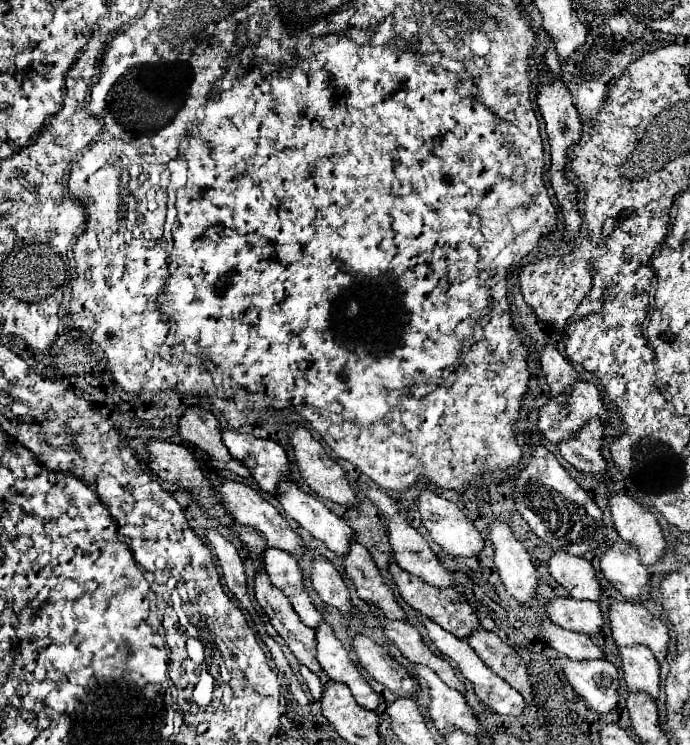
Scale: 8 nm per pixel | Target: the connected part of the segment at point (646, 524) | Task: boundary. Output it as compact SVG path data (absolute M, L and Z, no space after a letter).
M612 495L610 513L618 535L638 549L640 563L654 565L664 557L668 543L654 513L646 511L628 495Z

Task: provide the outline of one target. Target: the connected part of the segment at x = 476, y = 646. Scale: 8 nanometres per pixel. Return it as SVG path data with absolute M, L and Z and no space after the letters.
M486 629L472 633L468 637L468 645L496 675L500 675L506 683L520 691L528 703L532 703L534 693L526 675L526 663L512 647L508 647L496 633L490 633Z

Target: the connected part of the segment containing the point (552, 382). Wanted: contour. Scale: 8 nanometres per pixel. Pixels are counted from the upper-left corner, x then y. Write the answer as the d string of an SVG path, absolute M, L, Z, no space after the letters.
M546 345L542 349L542 369L546 373L546 381L550 385L550 395L556 397L560 391L568 391L568 385L576 383L580 375L574 367L554 349L554 345Z

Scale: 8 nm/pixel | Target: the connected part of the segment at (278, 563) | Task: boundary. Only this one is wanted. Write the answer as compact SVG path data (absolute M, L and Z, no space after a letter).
M268 549L266 557L264 557L264 565L266 565L266 573L270 577L270 583L274 587L278 587L280 591L284 591L284 595L290 599L294 611L298 613L298 617L306 625L316 629L324 619L312 605L312 599L304 587L304 571L298 565L298 561L286 551Z

